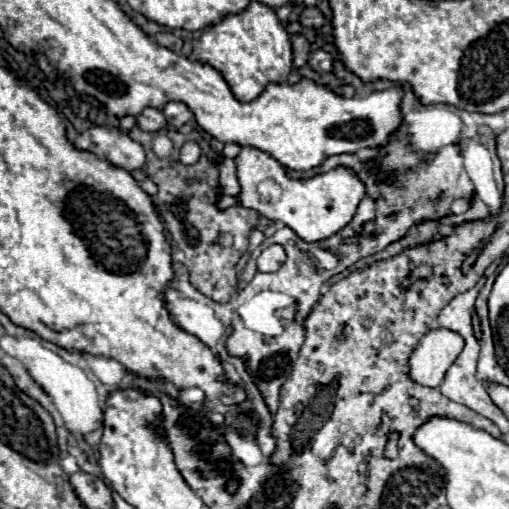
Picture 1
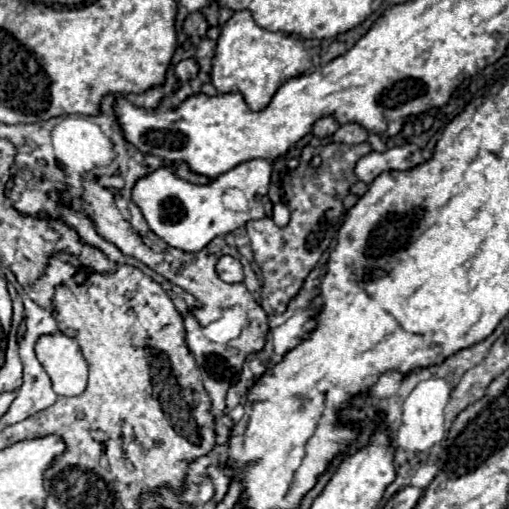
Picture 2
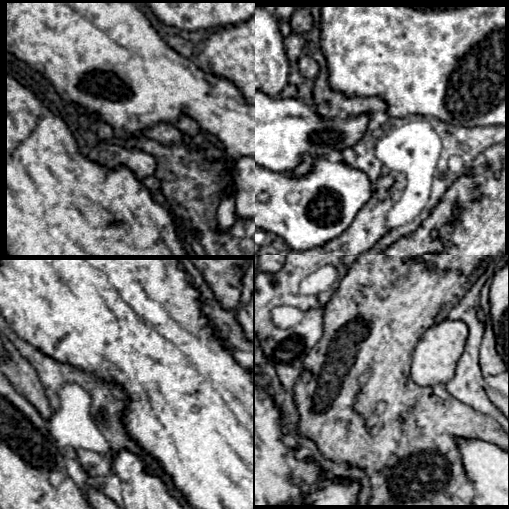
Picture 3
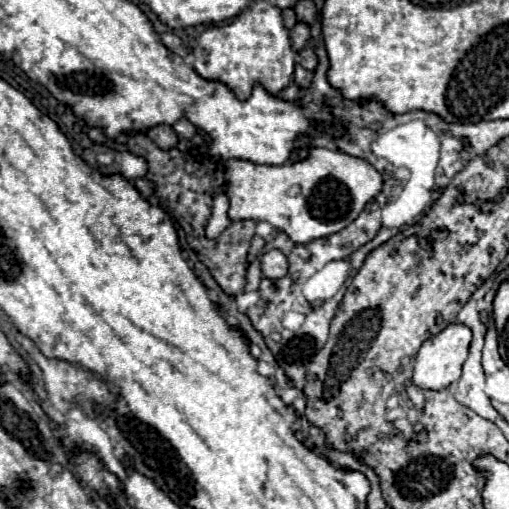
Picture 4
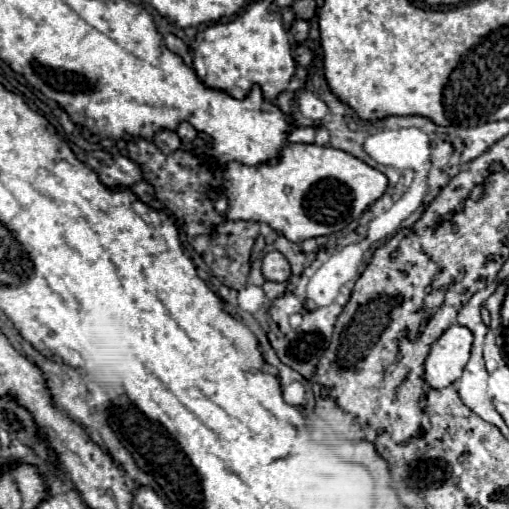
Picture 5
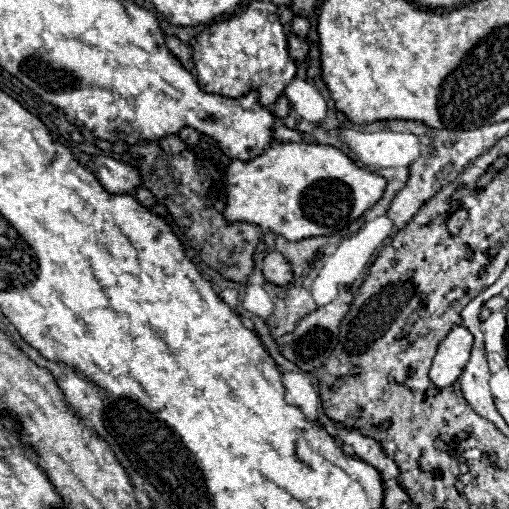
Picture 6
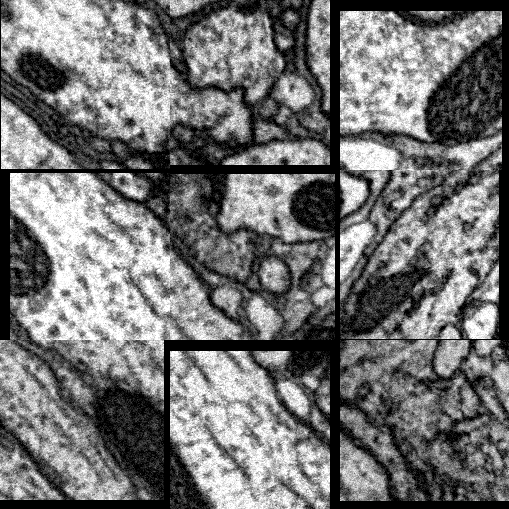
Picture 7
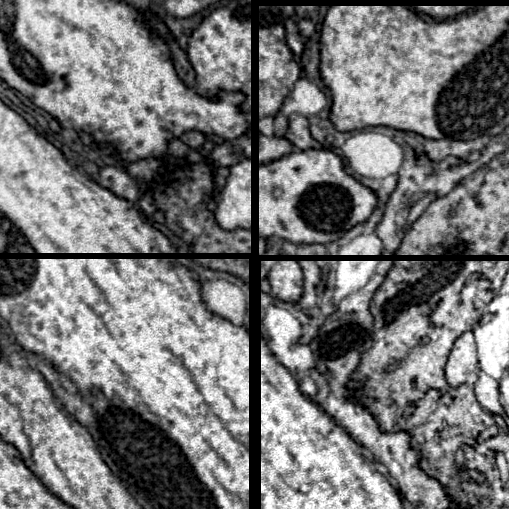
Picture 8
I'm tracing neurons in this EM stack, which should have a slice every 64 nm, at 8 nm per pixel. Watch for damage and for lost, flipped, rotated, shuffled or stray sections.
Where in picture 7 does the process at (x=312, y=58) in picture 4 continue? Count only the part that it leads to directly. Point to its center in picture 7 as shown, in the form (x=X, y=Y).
(x=286, y=38)

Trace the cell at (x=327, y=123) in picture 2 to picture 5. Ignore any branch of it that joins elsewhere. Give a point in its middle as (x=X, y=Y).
(x=187, y=133)

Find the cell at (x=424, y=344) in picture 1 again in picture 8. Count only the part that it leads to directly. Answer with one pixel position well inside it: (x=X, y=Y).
(x=463, y=359)

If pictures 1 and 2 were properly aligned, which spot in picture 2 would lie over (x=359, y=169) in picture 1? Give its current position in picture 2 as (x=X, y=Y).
(x=143, y=177)

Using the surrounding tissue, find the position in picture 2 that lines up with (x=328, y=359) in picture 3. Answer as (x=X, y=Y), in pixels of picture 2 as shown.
(x=171, y=371)

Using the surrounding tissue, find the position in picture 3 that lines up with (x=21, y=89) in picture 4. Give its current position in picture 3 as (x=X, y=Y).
(x=28, y=91)

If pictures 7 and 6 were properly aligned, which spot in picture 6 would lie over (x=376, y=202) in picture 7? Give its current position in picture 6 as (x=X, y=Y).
(x=386, y=203)

